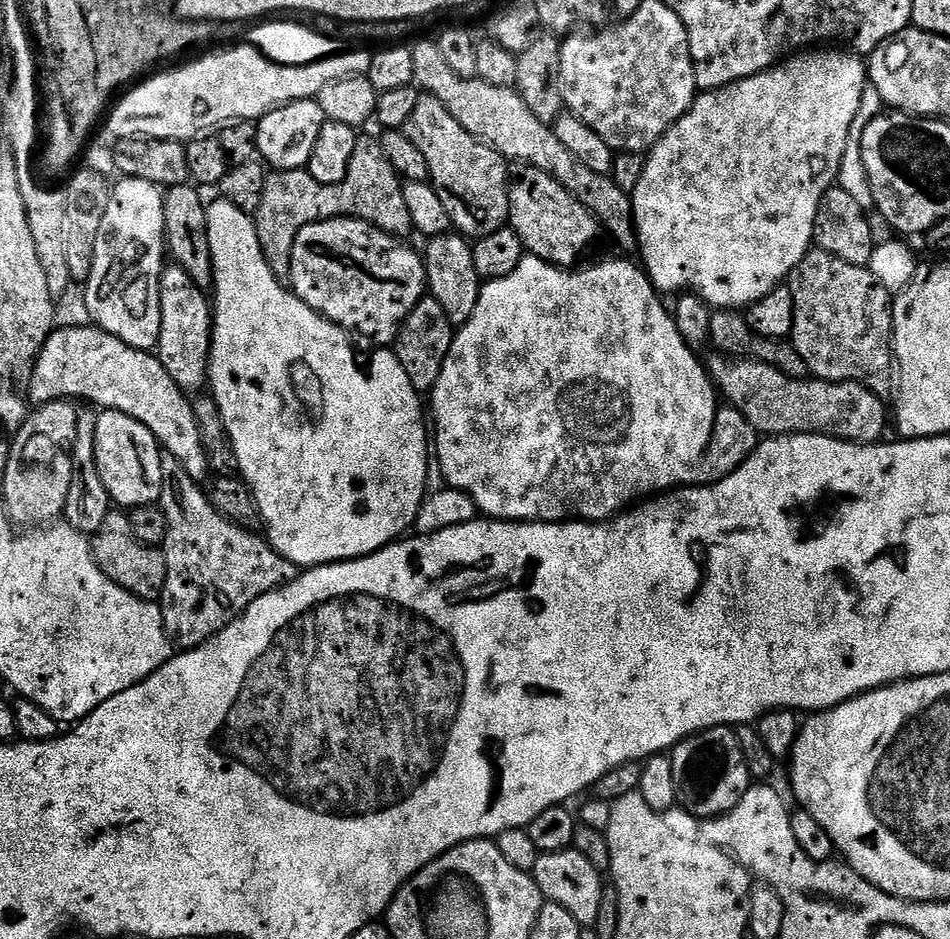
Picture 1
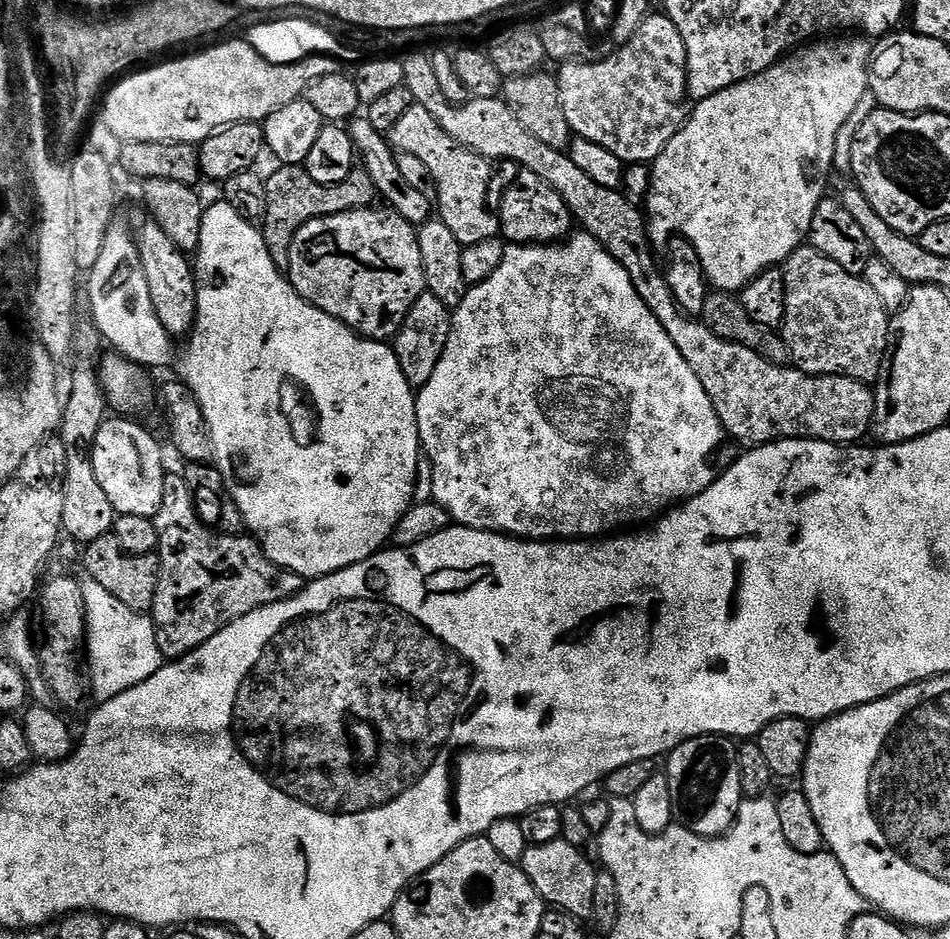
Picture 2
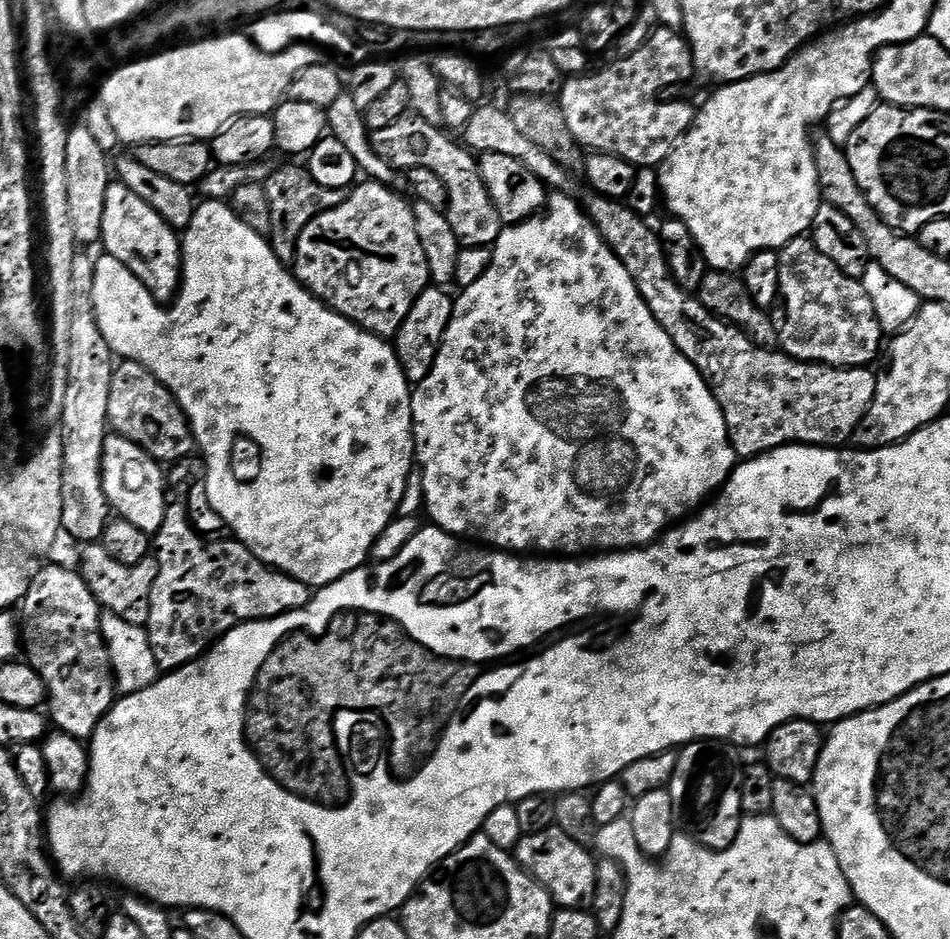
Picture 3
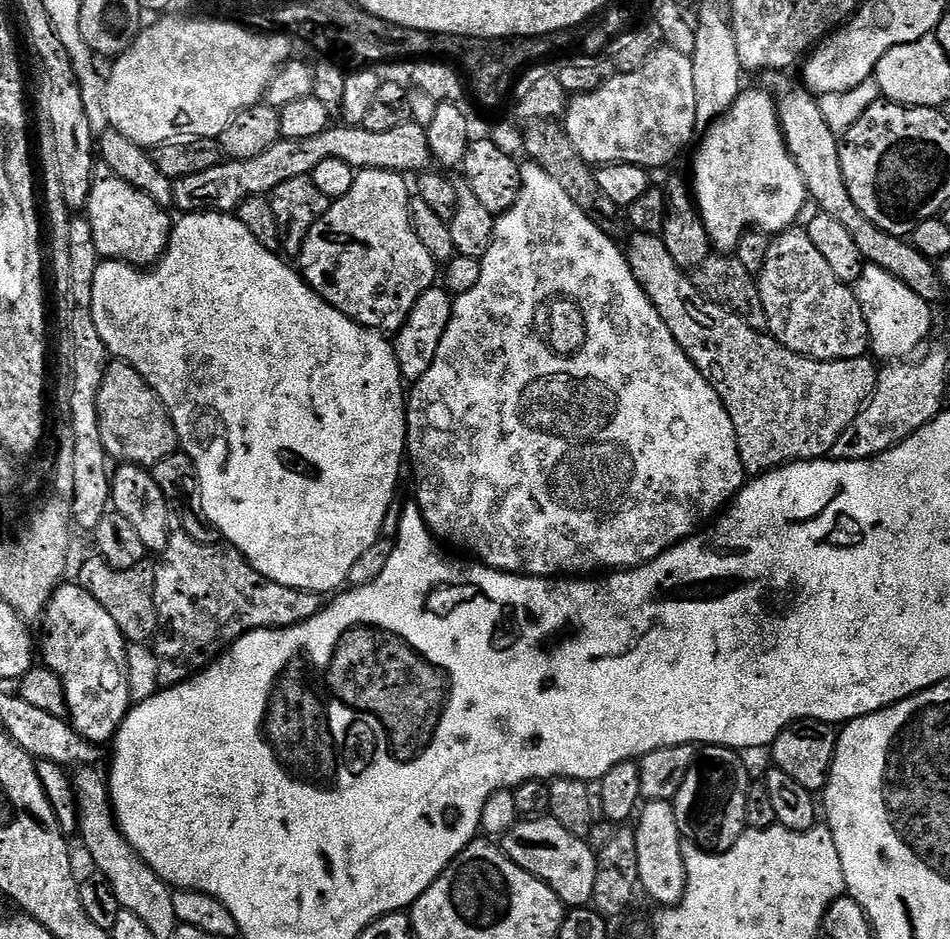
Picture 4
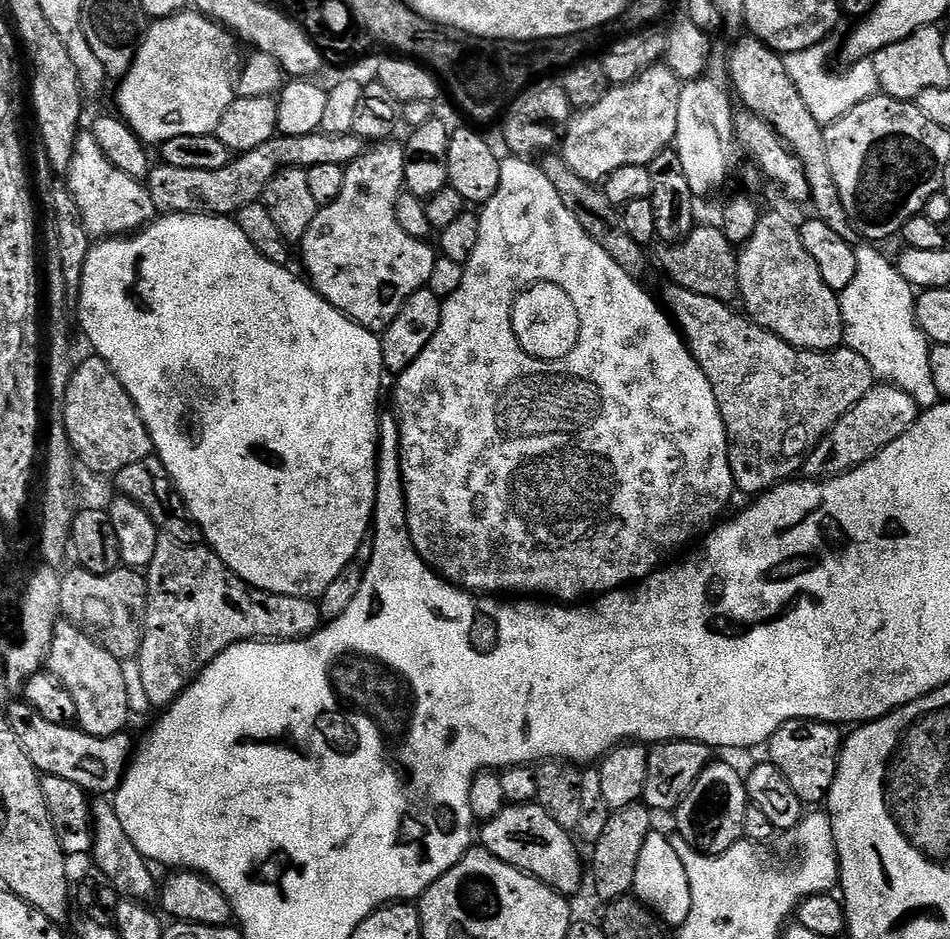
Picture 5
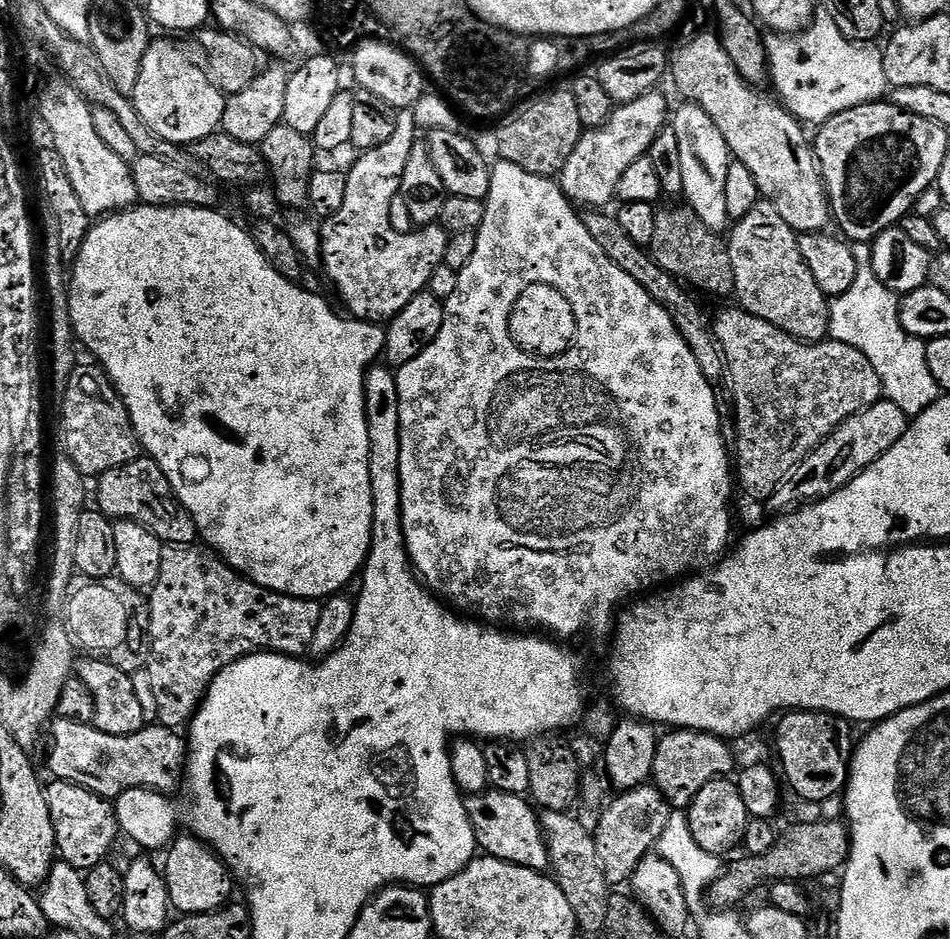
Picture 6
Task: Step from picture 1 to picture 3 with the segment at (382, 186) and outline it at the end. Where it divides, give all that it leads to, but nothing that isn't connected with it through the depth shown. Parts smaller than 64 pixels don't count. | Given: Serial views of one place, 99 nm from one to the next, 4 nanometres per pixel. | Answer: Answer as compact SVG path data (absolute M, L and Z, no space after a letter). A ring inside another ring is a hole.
M304 166L300 168L277 167L268 177L264 189L266 198L270 198L270 210L272 211L270 243L276 257L286 266L293 263L296 243L302 230L306 230L306 226L315 216L321 216L326 210L334 210L334 206L343 202L346 195L343 188L318 186L318 182L314 182L314 178Z

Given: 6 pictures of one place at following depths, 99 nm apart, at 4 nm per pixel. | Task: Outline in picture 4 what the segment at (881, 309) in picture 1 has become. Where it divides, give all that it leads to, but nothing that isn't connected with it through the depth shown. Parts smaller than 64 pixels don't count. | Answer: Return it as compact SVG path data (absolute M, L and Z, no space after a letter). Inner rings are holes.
M793 226L787 232L773 235L771 241L766 262L758 273L762 310L766 310L767 331L770 335L800 356L809 356L815 360L853 360L859 356L868 356L868 327L855 291L841 282L834 270L830 270L826 258L822 258L814 242L810 242L807 231L803 227Z

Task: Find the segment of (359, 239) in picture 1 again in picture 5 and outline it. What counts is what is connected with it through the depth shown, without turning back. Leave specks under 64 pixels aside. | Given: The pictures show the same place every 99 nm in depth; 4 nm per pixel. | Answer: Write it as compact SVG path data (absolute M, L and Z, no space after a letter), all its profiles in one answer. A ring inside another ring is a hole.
M396 142L377 143L365 150L353 164L345 167L342 194L317 211L302 241L304 268L308 271L307 279L312 287L341 314L377 334L383 334L390 322L398 318L402 306L406 306L417 290L428 286L428 279L434 274L438 259L437 249L433 245L432 249L427 239L412 237L399 225L396 203L405 191L404 144L392 143Z

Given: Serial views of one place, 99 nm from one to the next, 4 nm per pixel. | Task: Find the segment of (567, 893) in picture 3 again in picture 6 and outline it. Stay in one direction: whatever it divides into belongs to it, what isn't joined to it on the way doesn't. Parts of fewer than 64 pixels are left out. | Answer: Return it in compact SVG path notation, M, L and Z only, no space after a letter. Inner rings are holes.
M487 790L480 795L469 795L464 805L481 853L535 872L549 871L548 839L544 837L537 809L524 796Z

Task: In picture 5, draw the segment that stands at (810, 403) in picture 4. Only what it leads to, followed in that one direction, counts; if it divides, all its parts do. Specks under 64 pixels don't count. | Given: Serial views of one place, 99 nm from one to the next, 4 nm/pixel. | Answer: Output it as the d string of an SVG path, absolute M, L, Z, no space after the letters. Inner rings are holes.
M669 283L667 287L668 289L664 292L664 300L662 299L663 307L670 313L671 319L674 321L677 329L682 333L688 347L692 349L693 358L706 374L706 378L714 390L716 401L720 407L720 413L724 419L724 425L728 431L728 457L732 463L732 477L737 489L741 493L743 491L749 492L749 497L759 497L761 494L769 492L771 488L776 487L777 484L782 484L793 479L803 469L804 461L808 459L808 455L832 431L832 427L849 410L854 406L858 406L858 402L862 402L862 398L866 398L868 391L874 387L874 377L870 362L866 362L866 358L862 358L862 354L850 350L847 346L833 348L830 352L806 352L790 346L782 338L778 338L773 332L768 331L767 328L758 326L755 322L749 320L747 315L741 314L739 311L737 311L738 313L731 312L733 309L721 300L706 298L702 294L694 294L688 288L680 288L677 284L673 283Z

